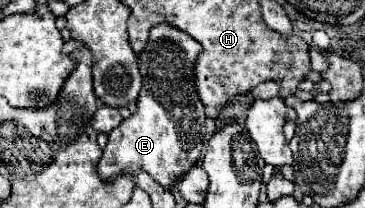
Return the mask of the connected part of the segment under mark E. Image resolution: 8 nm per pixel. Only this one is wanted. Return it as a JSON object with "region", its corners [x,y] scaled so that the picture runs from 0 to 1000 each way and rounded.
{"region":[[[458,106],[414,135],[403,221],[381,250],[392,413],[375,471],[375,529],[299,635],[299,683],[266,788],[282,865],[304,865],[326,827],[370,837],[392,808],[441,894],[468,904],[485,846],[545,779],[567,567],[534,413],[534,298],[551,240],[540,192]]]}

